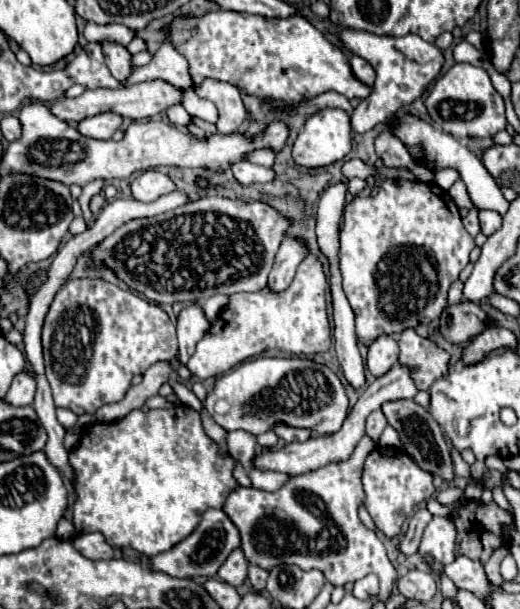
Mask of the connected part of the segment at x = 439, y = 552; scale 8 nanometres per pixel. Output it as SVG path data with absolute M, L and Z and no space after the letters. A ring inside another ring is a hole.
M433 517L431 523L425 527L419 553L433 555L437 563L451 563L455 559L455 541L457 541L457 527L449 517Z

